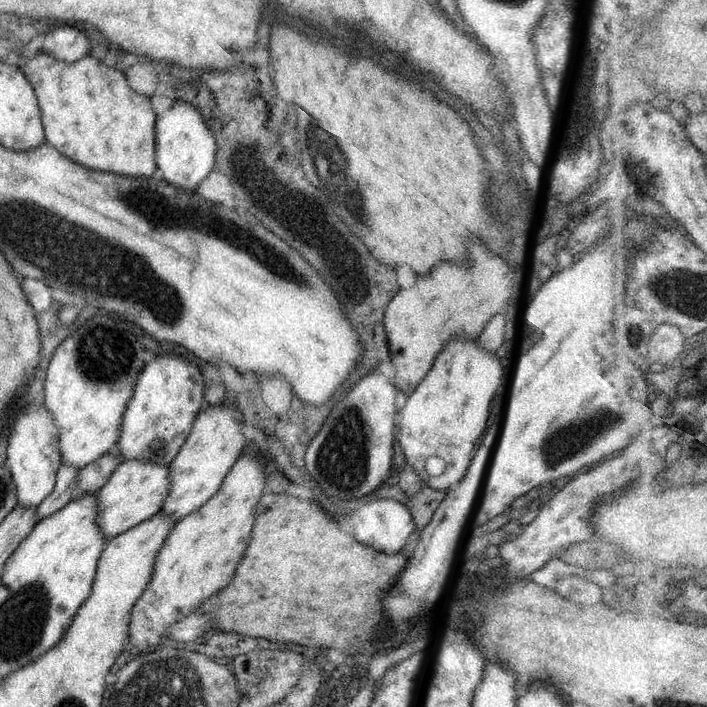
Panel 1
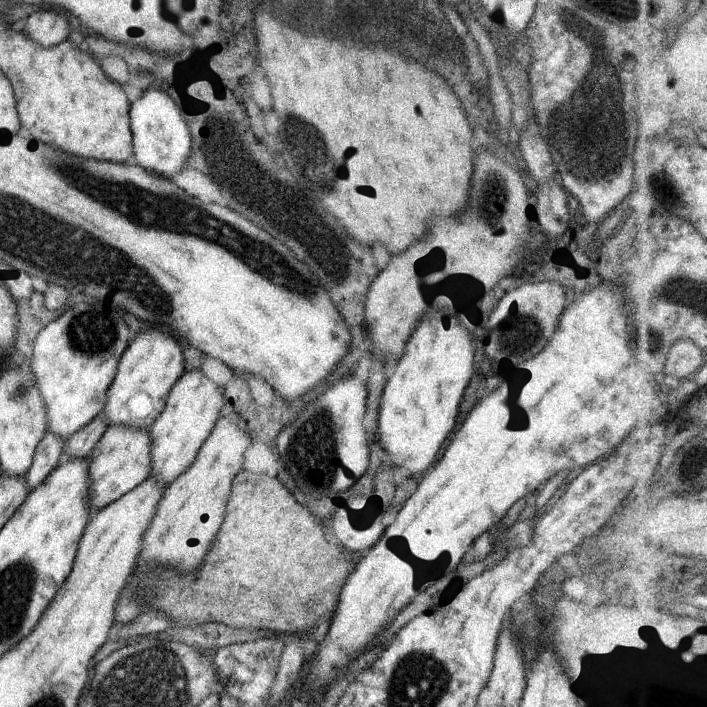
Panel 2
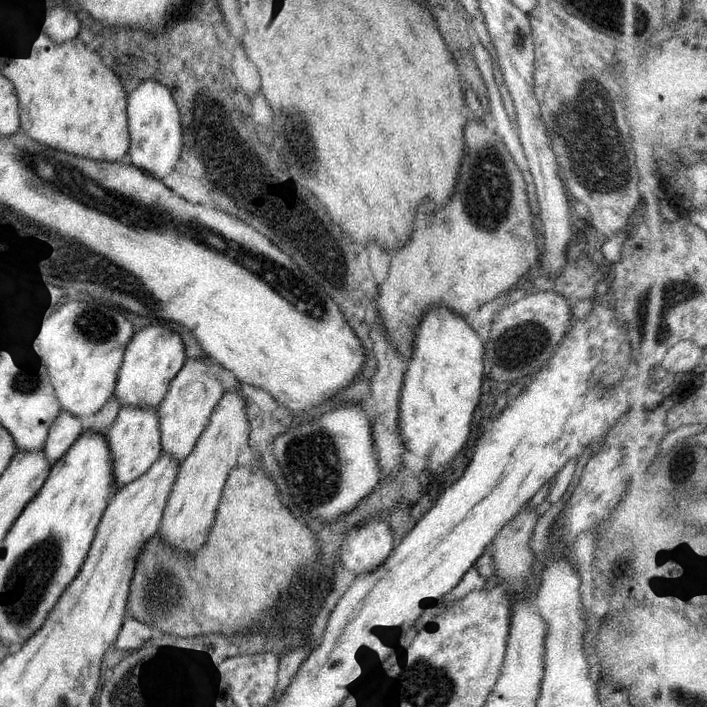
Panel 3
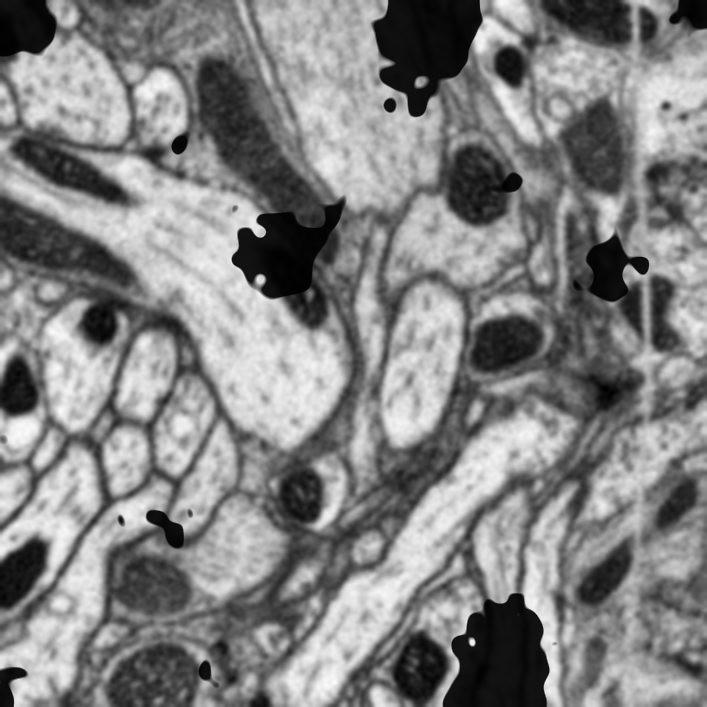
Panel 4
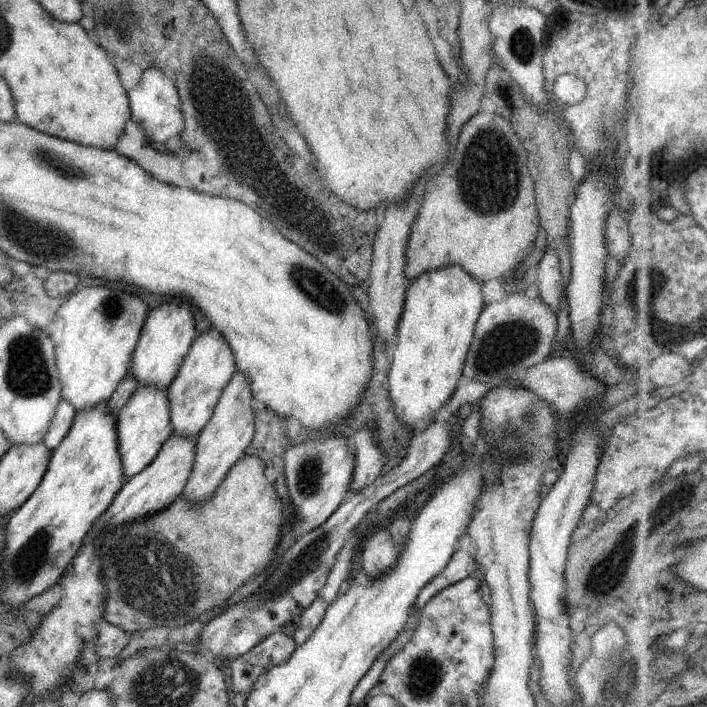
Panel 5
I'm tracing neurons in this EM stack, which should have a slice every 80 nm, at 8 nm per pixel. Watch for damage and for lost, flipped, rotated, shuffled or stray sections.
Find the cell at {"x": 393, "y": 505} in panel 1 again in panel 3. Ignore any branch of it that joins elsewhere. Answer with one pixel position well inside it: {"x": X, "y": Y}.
{"x": 365, "y": 548}

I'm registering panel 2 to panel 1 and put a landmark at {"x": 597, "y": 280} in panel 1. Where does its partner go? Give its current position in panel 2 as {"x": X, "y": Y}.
{"x": 622, "y": 290}

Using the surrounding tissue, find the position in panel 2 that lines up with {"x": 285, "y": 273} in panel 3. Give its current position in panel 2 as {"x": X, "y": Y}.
{"x": 283, "y": 259}

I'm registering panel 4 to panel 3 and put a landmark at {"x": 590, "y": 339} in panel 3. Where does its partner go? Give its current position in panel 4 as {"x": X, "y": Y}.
{"x": 585, "y": 343}

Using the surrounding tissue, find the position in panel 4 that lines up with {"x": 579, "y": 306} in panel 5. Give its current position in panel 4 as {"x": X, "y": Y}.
{"x": 578, "y": 309}

